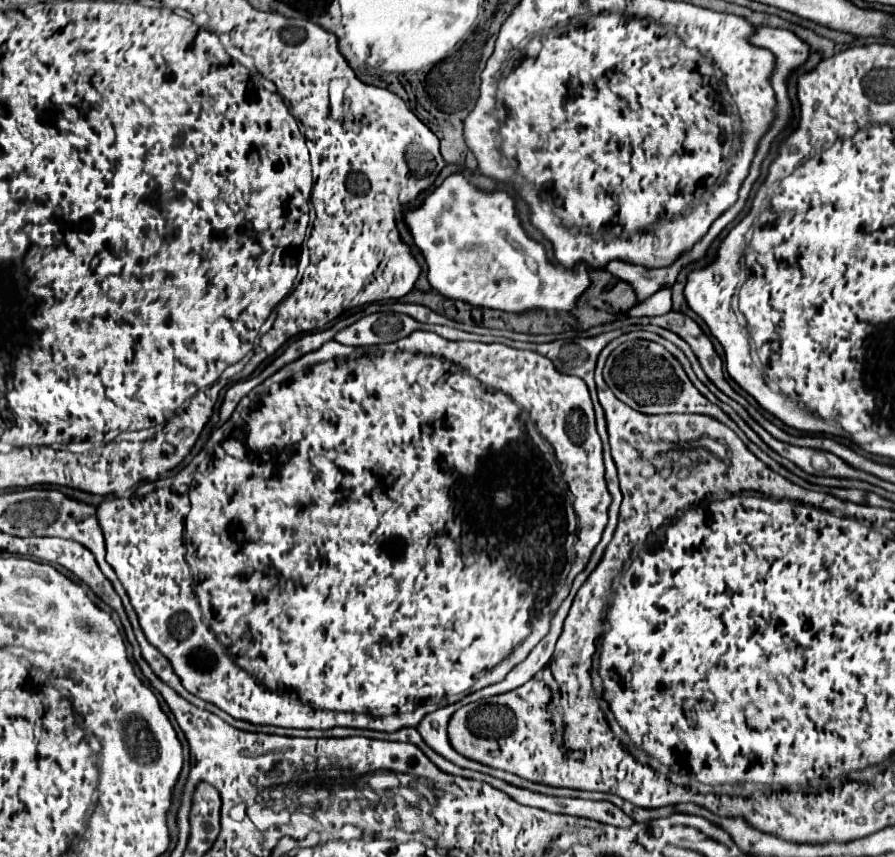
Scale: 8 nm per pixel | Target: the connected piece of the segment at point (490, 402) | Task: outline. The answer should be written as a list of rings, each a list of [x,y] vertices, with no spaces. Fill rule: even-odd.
[[[414,331],[404,339],[384,345],[354,347],[356,353],[350,353],[348,357],[342,357],[348,353],[344,347],[352,346],[335,340],[327,343],[328,353],[338,357],[316,363],[308,369],[300,369],[300,365],[304,365],[304,357],[300,357],[270,375],[262,385],[252,389],[246,399],[242,399],[234,415],[210,435],[204,449],[178,473],[178,477],[158,479],[158,485],[148,493],[102,501],[98,505],[98,515],[106,539],[106,561],[124,585],[144,635],[156,649],[160,649],[160,653],[164,653],[164,657],[170,659],[182,685],[192,695],[216,703],[234,719],[296,729],[330,729],[340,725],[396,731],[402,727],[416,727],[424,715],[458,701],[458,695],[468,695],[502,681],[506,673],[524,661],[532,647],[548,633],[548,621],[568,597],[574,577],[586,567],[608,521],[606,513],[612,497],[604,481],[602,443],[596,433],[594,409],[586,383],[580,377],[556,371],[552,361],[540,353],[512,349],[502,343],[448,341],[430,331]],[[530,419],[536,423],[542,437],[534,431]],[[494,451],[496,455],[502,453],[500,465],[472,461],[478,457],[490,457]],[[506,461],[512,461],[512,467],[516,469],[506,469]],[[522,477],[526,477],[528,495],[522,495]],[[576,547],[578,565],[576,557],[572,557]]]

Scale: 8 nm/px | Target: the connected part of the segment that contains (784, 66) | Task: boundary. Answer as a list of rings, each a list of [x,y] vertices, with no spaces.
[[[758,27],[752,43],[770,49],[776,55],[776,69],[772,77],[790,77],[790,73],[804,65],[810,55],[810,45],[786,29]]]

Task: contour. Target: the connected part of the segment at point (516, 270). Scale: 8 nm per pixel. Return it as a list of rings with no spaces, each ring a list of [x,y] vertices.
[[[460,173],[446,177],[446,181],[434,189],[424,205],[406,213],[406,223],[414,235],[416,245],[422,249],[428,263],[428,281],[430,285],[452,299],[462,299],[470,305],[492,307],[510,313],[522,313],[526,309],[556,309],[570,311],[574,309],[576,299],[588,287],[586,265],[580,263],[574,269],[564,269],[552,265],[546,259],[546,251],[540,243],[532,241],[522,229],[516,211],[514,199],[506,191],[484,193],[470,185]]]

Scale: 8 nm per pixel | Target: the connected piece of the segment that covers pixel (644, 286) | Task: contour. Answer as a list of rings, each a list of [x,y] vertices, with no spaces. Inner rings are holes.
[[[748,173],[748,177],[744,179],[744,183],[742,183],[742,189],[740,189],[740,197],[738,197],[738,201],[718,219],[718,221],[714,221],[714,225],[710,227],[710,231],[708,231],[708,235],[698,243],[698,245],[694,245],[694,249],[692,251],[688,251],[688,253],[684,253],[672,267],[666,267],[666,269],[646,269],[646,267],[642,267],[642,265],[632,265],[632,263],[624,263],[624,261],[610,261],[608,265],[606,265],[606,269],[614,275],[614,277],[618,277],[618,279],[622,279],[622,281],[626,281],[626,283],[630,283],[632,285],[632,289],[634,289],[634,293],[636,293],[636,301],[638,303],[642,303],[642,301],[646,301],[648,297],[652,297],[656,291],[660,291],[662,287],[672,287],[674,283],[676,283],[676,279],[678,279],[678,273],[686,267],[686,265],[690,265],[690,263],[694,263],[694,261],[698,261],[698,259],[702,259],[704,255],[706,255],[706,251],[708,251],[708,247],[712,245],[712,241],[722,233],[722,229],[728,225],[728,223],[732,223],[736,217],[738,217],[738,213],[744,209],[744,203],[746,203],[746,199],[748,199],[748,193],[750,193],[750,189],[752,189],[752,185],[756,183],[756,173]]]

